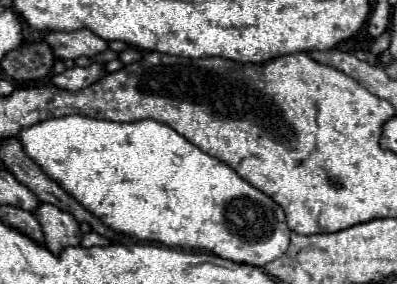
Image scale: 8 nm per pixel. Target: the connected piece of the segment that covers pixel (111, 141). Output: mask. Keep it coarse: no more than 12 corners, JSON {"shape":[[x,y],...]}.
{"shape":[[153,119],[19,131],[117,233],[265,267],[285,211]]}

